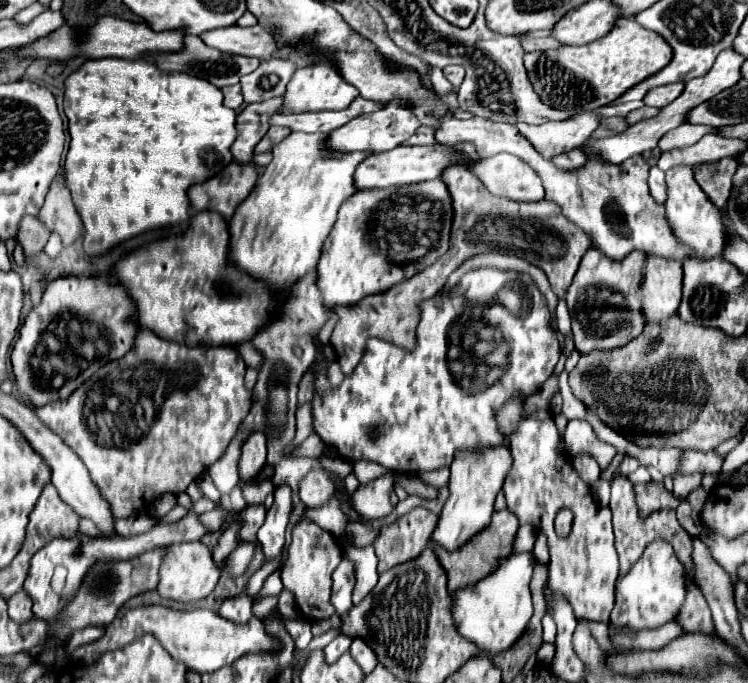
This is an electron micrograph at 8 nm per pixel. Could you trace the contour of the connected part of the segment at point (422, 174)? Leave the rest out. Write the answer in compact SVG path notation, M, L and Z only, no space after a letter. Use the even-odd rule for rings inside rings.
M401 144L389 152L381 154L371 154L367 156L355 170L355 188L389 188L389 186L405 186L405 184L415 184L415 182L425 182L425 180L435 180L441 170L449 164L455 164L455 152L463 152L469 160L479 160L473 144L457 144L457 146L407 146Z

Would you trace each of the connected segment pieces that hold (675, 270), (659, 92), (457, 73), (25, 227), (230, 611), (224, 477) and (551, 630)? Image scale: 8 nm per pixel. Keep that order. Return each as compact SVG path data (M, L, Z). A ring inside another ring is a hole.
M589 248L565 296L571 314L575 348L581 354L589 350L613 350L641 334L649 320L675 316L677 304L681 304L681 268L681 260L667 260L645 252L631 252L623 260L611 260L595 248ZM595 298L605 298L607 304L607 308L603 308L597 316Z
M667 84L667 86L659 86L647 92L647 96L643 98L643 102L647 106L655 106L655 108L663 108L667 104L671 104L679 94L683 92L683 84Z
M445 66L445 68L443 68L443 74L445 74L445 78L447 78L455 88L459 88L461 82L463 82L465 70L463 70L461 66Z
M25 216L21 222L17 240L23 244L25 256L37 256L39 252L43 252L47 240L49 240L49 232L45 232L45 228L41 228L41 222L37 218Z
M247 594L231 596L221 604L219 614L237 624L245 624L245 620L249 620L253 616L253 598L249 598Z
M237 432L235 438L231 440L229 448L225 450L225 454L217 460L217 464L213 464L209 468L209 474L213 478L213 484L219 490L233 490L239 484L239 476L237 476L237 460L239 460L239 448L241 442L247 438L249 432Z
M547 612L542 619L543 642L555 644L557 630L552 618L551 612Z

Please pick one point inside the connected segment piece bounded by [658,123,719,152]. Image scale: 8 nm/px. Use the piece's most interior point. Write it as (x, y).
(687, 134)

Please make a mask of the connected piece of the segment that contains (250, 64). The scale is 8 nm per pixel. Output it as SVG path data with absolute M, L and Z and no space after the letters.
M185 36L185 48L181 52L175 52L175 54L157 54L157 56L151 56L151 60L155 60L155 64L161 70L165 70L165 72L187 72L191 76L209 80L217 88L237 84L241 80L241 76L257 70L259 64L261 64L261 60L257 60L257 58L247 58L247 56L237 56L237 54L225 54L225 52L219 52L215 48L209 48L207 44L203 44L203 40L199 36Z

